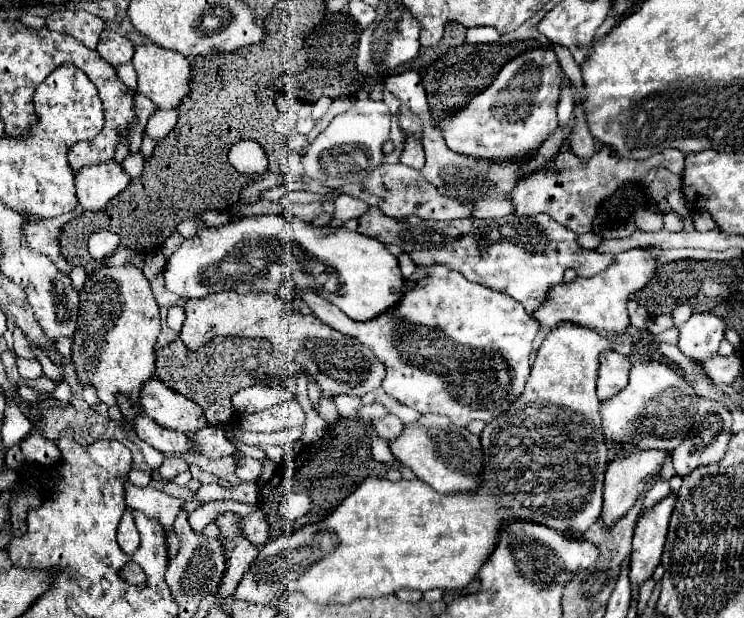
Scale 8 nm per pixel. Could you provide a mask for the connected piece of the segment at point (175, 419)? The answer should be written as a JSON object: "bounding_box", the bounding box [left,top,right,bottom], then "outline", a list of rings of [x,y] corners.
{"bounding_box":[140,377,208,433],"outline":[[[158,377],[144,383],[144,389],[140,391],[140,405],[156,423],[182,433],[198,431],[208,425],[194,401],[172,391],[168,385],[160,383]]]}

